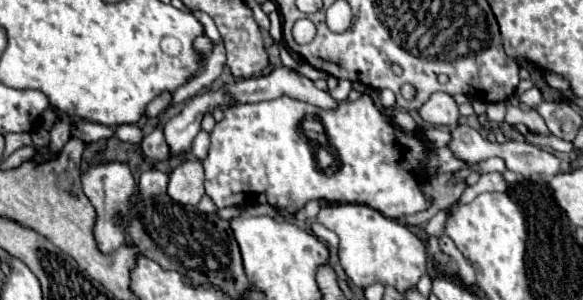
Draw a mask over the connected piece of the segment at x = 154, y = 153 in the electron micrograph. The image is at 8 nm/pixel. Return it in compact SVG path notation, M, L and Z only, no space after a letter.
M154 129L150 135L146 135L140 143L146 159L150 161L170 161L172 155L170 155L170 147L164 139L164 133L162 129Z

